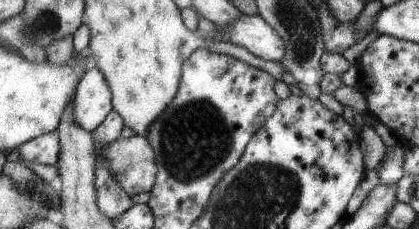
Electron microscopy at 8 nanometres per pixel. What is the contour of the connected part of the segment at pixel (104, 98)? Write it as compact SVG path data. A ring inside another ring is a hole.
M90 66L79 81L73 101L74 117L80 127L93 132L114 109L113 93L98 66Z

